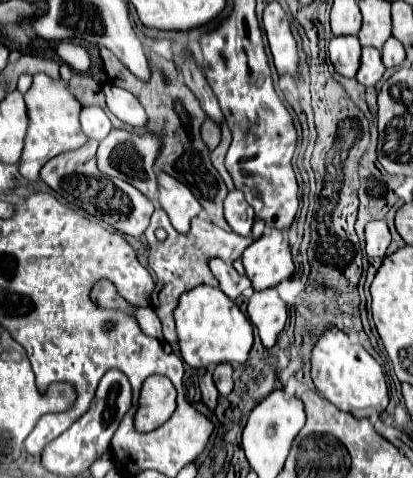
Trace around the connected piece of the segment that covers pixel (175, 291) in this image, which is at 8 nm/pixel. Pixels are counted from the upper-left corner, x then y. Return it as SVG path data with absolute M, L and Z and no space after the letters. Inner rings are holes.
M156 207L156 211L152 213L152 221L150 227L146 229L146 239L148 239L148 263L152 267L152 271L156 273L156 307L154 311L158 313L160 321L162 321L162 329L164 329L164 339L172 345L178 341L176 337L176 325L174 325L174 309L178 305L178 297L198 285L210 285L210 287L218 287L218 281L214 279L214 275L208 269L208 259L210 257L218 257L225 262L234 263L236 259L241 258L244 250L252 239L250 237L240 237L236 233L228 233L220 227L216 227L210 221L204 221L200 217L192 219L192 229L188 235L180 235L172 229L168 215L164 213L164 209ZM156 229L164 229L168 233L168 237L164 241L156 239Z

